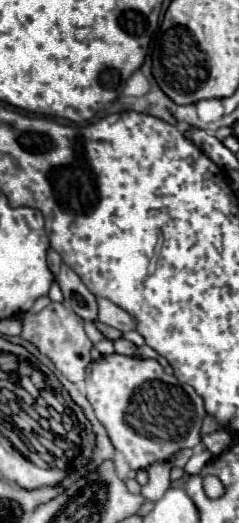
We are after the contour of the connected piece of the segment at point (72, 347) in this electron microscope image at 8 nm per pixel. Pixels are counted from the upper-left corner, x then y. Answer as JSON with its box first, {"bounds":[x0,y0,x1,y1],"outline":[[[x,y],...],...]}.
{"bounds":[21,303,93,385],"outline":[[[49,303],[39,313],[23,313],[21,321],[23,321],[21,337],[33,343],[41,355],[49,357],[55,369],[63,373],[63,377],[67,377],[75,385],[81,385],[85,379],[85,369],[91,363],[91,349],[93,349],[91,339],[83,331],[83,321],[63,303]]]}

